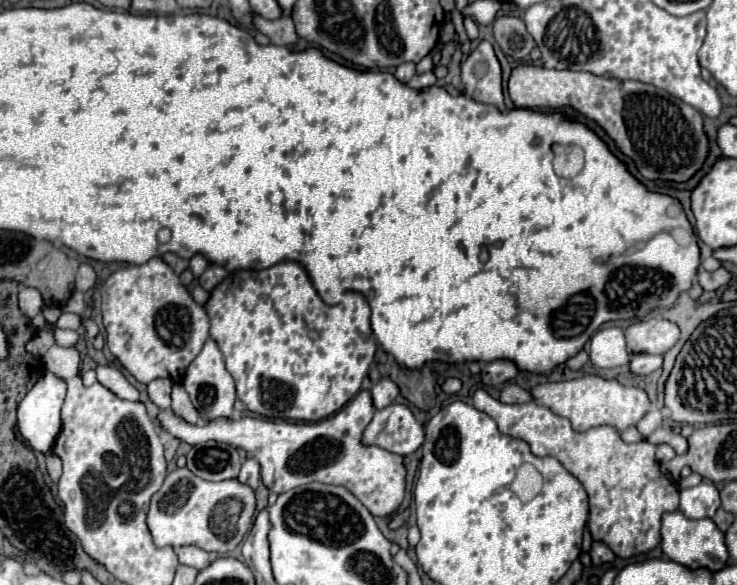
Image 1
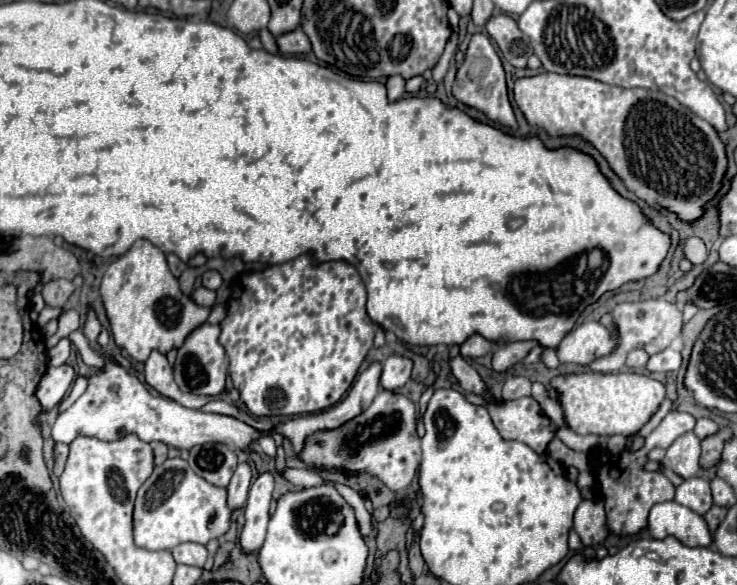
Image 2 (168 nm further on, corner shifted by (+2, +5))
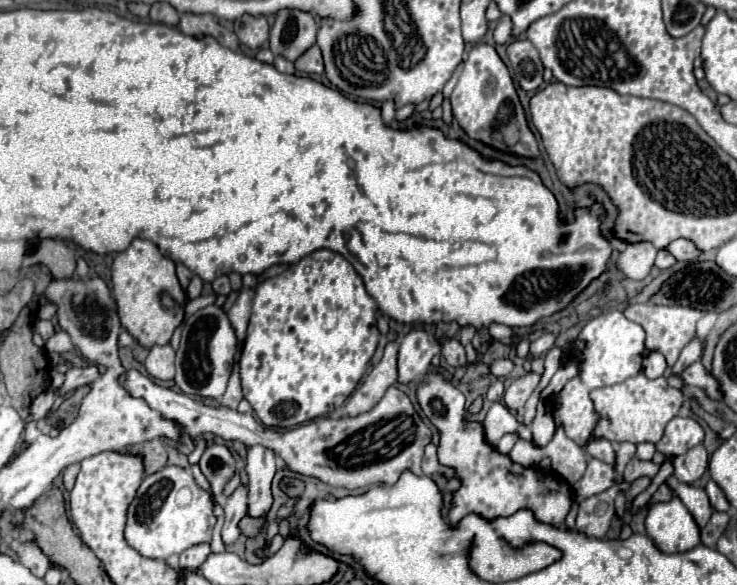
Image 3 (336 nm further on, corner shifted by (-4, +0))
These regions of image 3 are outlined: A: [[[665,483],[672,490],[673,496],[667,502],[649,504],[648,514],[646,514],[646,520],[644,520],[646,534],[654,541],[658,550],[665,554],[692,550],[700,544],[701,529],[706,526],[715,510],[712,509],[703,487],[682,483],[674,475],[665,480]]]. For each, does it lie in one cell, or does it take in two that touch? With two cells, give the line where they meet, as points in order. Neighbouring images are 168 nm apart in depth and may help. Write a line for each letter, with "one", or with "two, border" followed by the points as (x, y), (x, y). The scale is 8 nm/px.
A: two, border (673, 495), (676, 495), (685, 505), (695, 524), (700, 529)

